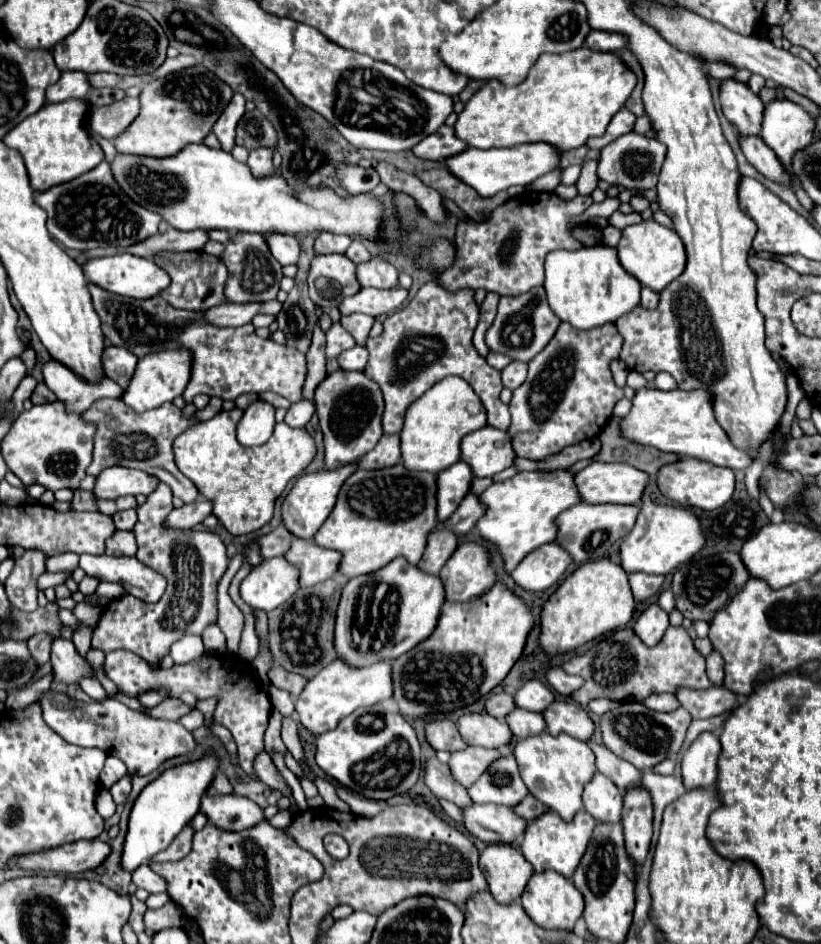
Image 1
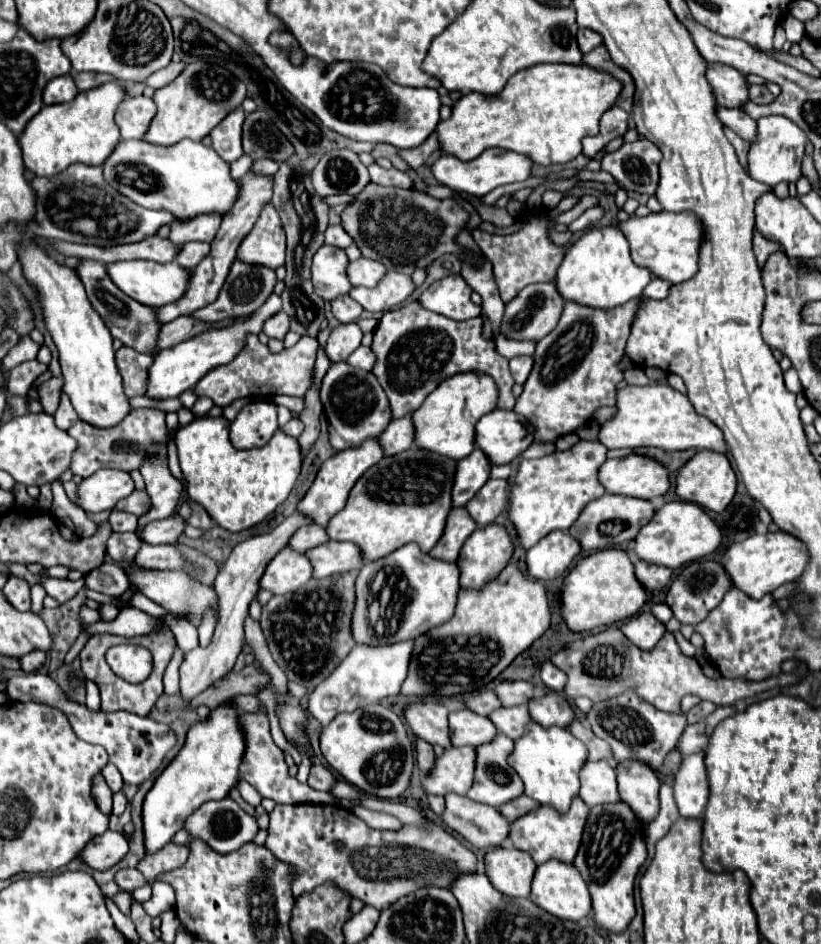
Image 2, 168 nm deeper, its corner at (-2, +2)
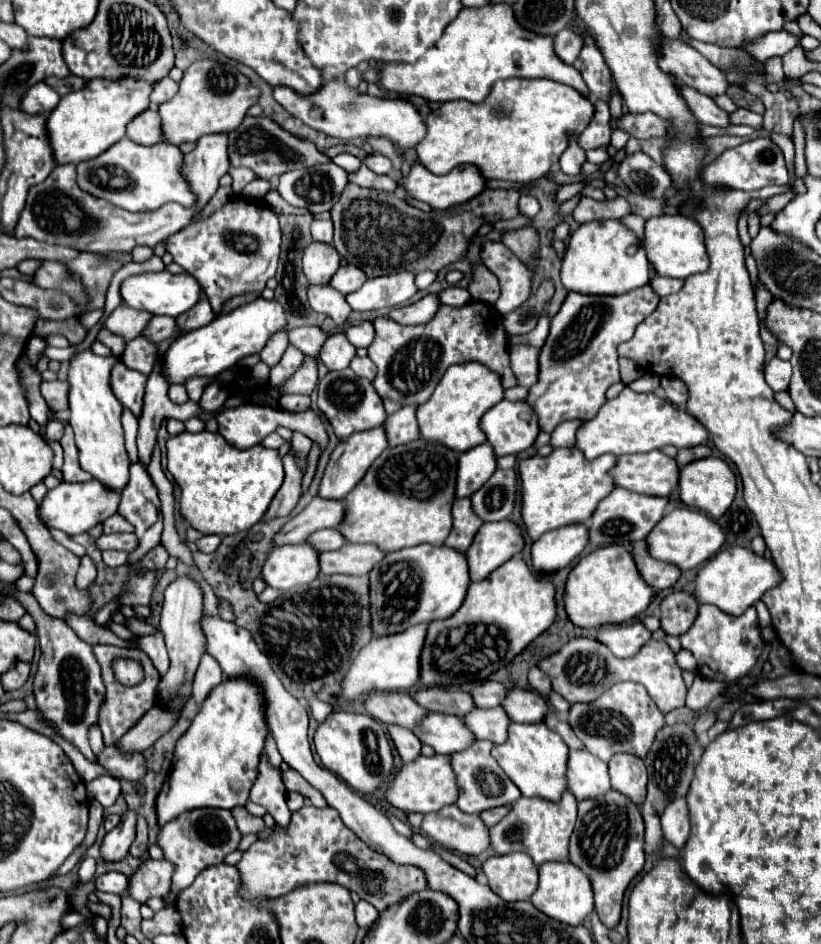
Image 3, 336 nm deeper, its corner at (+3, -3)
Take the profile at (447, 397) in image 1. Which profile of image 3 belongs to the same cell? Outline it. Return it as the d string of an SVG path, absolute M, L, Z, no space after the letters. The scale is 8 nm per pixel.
M477 361L453 365L447 369L443 379L439 381L433 395L417 409L419 429L423 439L433 439L437 443L445 443L445 447L451 447L457 453L463 453L475 445L481 445L487 441L485 433L479 427L481 417L503 399L503 385L497 373L493 373L487 365L481 365Z

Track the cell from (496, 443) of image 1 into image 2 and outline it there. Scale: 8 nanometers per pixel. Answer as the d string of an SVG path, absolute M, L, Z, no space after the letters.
M492 410L476 424L476 448L480 448L492 466L510 464L532 444L532 430L526 420L514 412Z

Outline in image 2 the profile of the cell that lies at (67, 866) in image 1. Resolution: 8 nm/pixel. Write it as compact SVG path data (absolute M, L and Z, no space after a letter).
M104 832L96 838L92 838L80 852L78 860L94 870L108 870L114 864L118 864L128 852L128 840L120 832Z

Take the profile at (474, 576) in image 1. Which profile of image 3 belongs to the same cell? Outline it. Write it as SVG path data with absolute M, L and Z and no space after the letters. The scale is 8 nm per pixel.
M505 519L497 523L483 523L467 551L471 581L485 579L491 571L509 561L523 547L525 539L513 521Z

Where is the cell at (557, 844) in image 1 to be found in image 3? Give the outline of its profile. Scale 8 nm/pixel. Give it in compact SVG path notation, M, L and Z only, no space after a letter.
M565 791L561 795L559 803L545 801L539 797L521 797L511 805L511 811L489 829L491 835L491 847L497 855L521 851L527 853L533 863L543 865L547 861L565 861L567 859L567 843L573 833L577 819L577 799L571 791Z

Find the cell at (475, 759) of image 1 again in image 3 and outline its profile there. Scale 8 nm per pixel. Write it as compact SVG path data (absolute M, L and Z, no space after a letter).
M419 755L415 761L403 763L385 791L385 801L405 813L431 813L445 805L453 805L457 801L457 783L453 779L453 769L449 767L449 755Z

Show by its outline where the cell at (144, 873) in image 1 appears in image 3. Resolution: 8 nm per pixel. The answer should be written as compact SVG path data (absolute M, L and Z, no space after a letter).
M109 871L109 873L103 873L101 877L95 879L95 887L97 887L97 891L107 891L107 893L121 895L127 889L127 877L123 873Z

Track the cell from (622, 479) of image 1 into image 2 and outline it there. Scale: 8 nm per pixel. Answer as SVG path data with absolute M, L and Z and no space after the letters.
M636 454L606 460L598 470L598 480L608 494L622 494L642 500L662 496L670 488L668 470L652 458L642 458Z

